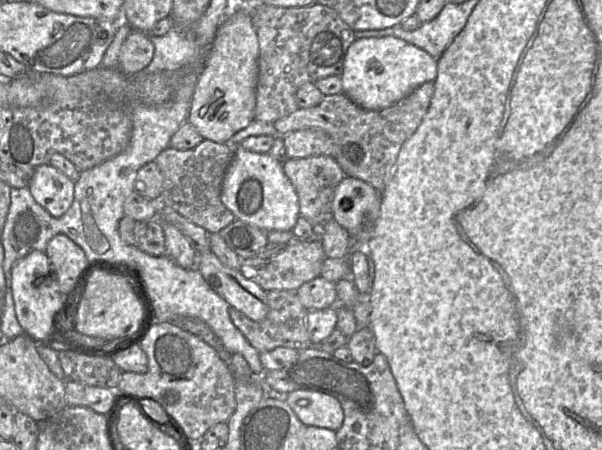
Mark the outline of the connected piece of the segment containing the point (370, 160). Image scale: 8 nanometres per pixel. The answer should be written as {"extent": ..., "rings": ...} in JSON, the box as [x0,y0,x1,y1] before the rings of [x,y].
{"extent":[272,82,434,194],"rings":[[[426,82],[404,98],[381,110],[364,109],[343,93],[325,95],[316,106],[298,108],[276,120],[272,125],[277,135],[310,128],[325,132],[335,145],[334,159],[344,174],[369,183],[381,194],[389,180],[391,168],[402,143],[414,133],[422,121],[433,91],[434,83]]]}

